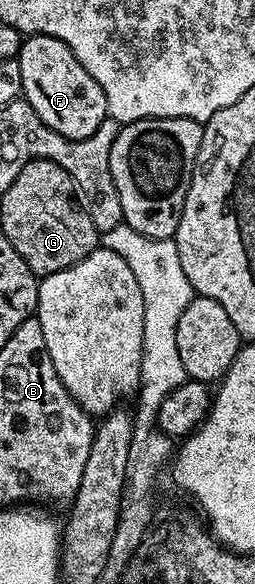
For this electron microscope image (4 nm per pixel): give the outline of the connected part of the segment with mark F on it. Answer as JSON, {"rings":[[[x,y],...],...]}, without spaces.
{"rings":[[[32,35],[22,40],[17,56],[21,65],[22,98],[57,133],[66,139],[89,137],[108,118],[105,93],[73,57],[64,43],[48,35]]]}

